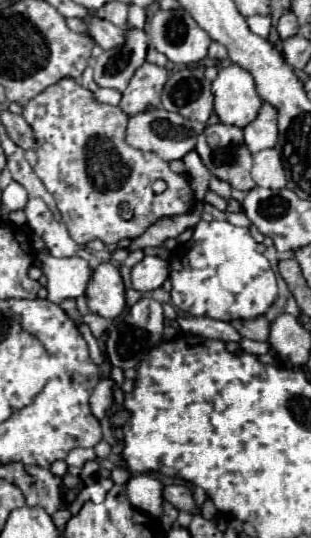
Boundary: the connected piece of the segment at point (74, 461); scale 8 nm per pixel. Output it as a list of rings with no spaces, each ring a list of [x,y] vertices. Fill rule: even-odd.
[[[74,448],[72,452],[68,454],[66,462],[68,462],[70,466],[80,466],[80,464],[84,464],[84,462],[95,458],[96,454],[94,448]]]

